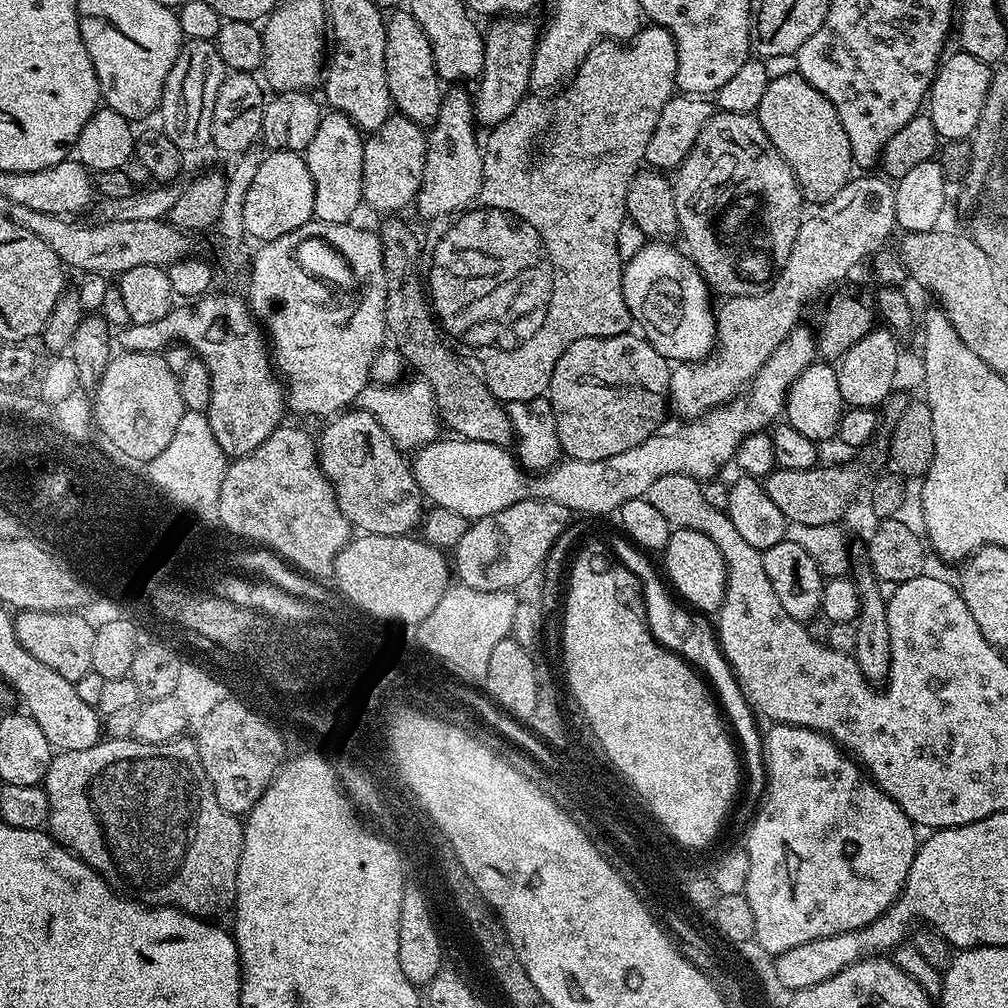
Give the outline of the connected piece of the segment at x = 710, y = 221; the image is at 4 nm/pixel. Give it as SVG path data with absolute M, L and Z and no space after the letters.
M713 111L698 142L688 157L675 169L672 180L674 211L678 213L678 236L684 239L683 251L708 281L708 287L717 297L740 296L750 284L739 273L732 256L716 237L718 221L724 209L741 196L759 201L764 214L764 244L773 265L782 266L794 250L800 223L806 215L806 201L790 162L778 154L774 142L766 138L760 119L750 112Z

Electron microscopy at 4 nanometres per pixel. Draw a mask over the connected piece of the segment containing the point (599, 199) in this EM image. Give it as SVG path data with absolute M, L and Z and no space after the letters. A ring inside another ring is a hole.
M641 27L630 43L601 40L588 51L586 58L578 65L572 79L567 81L563 90L549 95L552 96L549 100L543 100L540 97L543 95L540 94L525 96L523 102L514 110L514 114L510 114L510 118L506 118L489 131L492 133L488 136L488 144L486 140L482 148L484 188L476 195L471 207L451 221L453 224L445 230L444 237L437 242L436 249L432 252L432 268L436 273L432 277L430 275L427 277L426 284L430 289L432 311L443 335L448 337L451 343L456 344L459 341L461 344L459 347L471 357L472 366L469 372L472 376L477 378L500 376L498 396L501 401L513 404L544 396L550 386L550 378L554 374L558 358L562 358L562 354L570 345L578 342L578 338L617 336L633 327L634 321L626 306L622 290L624 264L618 254L618 230L621 229L628 214L626 210L628 184L636 173L641 171L646 154L646 142L650 142L650 134L654 134L654 126L658 123L658 114L662 114L662 106L666 106L666 102L670 102L670 98L677 91L677 66L676 43L664 28ZM536 144L548 145L536 152Z

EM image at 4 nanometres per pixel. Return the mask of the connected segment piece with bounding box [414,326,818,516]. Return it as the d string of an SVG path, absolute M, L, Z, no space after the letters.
M797 326L778 342L778 350L766 358L762 370L748 383L743 393L728 404L720 404L710 409L695 420L681 423L677 432L661 431L655 436L646 438L638 446L630 450L622 450L622 454L614 454L610 458L602 458L598 462L582 462L581 460L561 459L551 468L539 473L529 474L521 468L515 455L507 447L478 442L463 438L437 438L415 449L415 456L424 456L432 450L432 464L448 464L448 476L478 476L480 490L484 492L484 476L500 476L500 474L516 474L524 480L528 494L526 500L549 500L558 502L558 506L566 506L569 513L585 512L588 516L604 516L607 512L615 513L623 504L639 496L647 497L650 486L658 482L658 478L666 478L666 474L686 474L695 476L704 482L715 477L724 463L735 457L738 446L747 436L755 432L763 432L781 419L788 402L788 391L803 376L807 368L813 367L818 356L818 340L805 326Z

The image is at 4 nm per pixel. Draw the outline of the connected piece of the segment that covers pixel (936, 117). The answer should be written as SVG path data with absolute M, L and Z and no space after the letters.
M959 50L953 52L953 56L948 54L943 57L936 77L932 79L932 87L928 89L926 101L926 114L934 122L934 130L941 141L969 139L978 126L993 74L993 69L978 62L978 58Z

